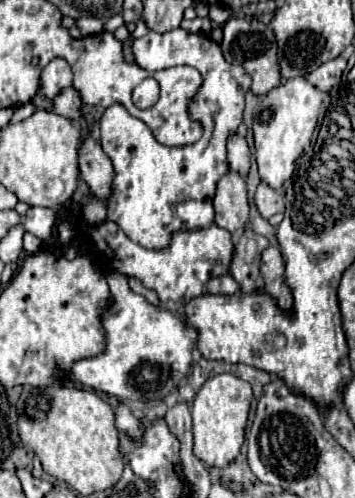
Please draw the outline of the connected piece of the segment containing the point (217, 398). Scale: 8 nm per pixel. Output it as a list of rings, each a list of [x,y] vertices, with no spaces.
[[[221,373],[203,383],[195,395],[193,415],[193,453],[209,467],[227,467],[235,461],[245,441],[245,423],[253,399],[251,385],[231,373]]]

